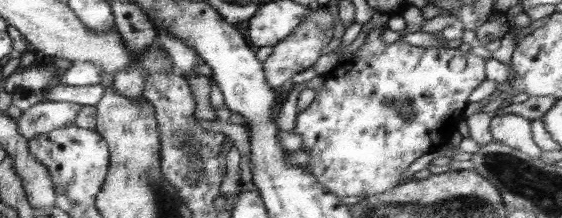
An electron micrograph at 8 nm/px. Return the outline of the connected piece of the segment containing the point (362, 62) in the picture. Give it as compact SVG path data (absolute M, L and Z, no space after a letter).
M380 26L373 28L369 35L365 38L363 45L357 50L352 58L347 61L338 62L334 69L326 74L324 84L320 90L316 90L315 99L312 103L303 111L298 113L296 126L290 132L300 134L303 140L303 150L310 155L310 163L305 165L304 168L311 171L312 174L319 178L319 181L323 183L332 194L337 194L339 197L343 196L361 196L366 197L374 194L386 193L387 189L391 189L393 186L402 183L402 174L406 172L406 168L416 160L420 158L422 154L428 154L428 152L434 152L438 150L444 144L450 142L450 136L457 131L458 123L464 118L464 108L468 106L468 98L470 98L470 92L482 84L484 80L484 68L487 68L487 60L483 57L474 56L465 47L462 48L448 48L445 46L431 46L430 48L420 48L418 46L412 46L402 39L399 39L391 44L386 44L382 41L380 34L383 29L388 26Z

